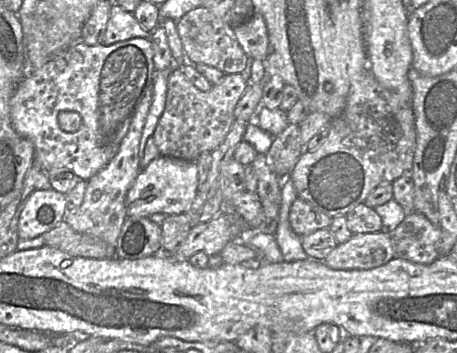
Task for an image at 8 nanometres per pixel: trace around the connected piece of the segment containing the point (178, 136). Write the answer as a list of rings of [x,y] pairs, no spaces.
[[[176,68],[167,83],[165,109],[152,136],[160,155],[196,162],[202,153],[212,153],[224,141],[235,121],[234,110],[248,81],[242,74],[225,74],[220,83],[204,92],[187,79],[181,68]]]

